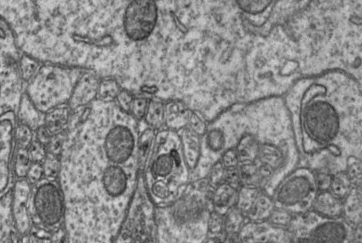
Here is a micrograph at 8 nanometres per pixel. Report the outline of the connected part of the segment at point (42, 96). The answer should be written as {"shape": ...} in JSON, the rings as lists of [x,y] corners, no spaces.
{"shape":[[[41,64],[35,76],[25,84],[25,93],[40,113],[47,113],[58,106],[67,106],[82,72],[78,67]]]}

